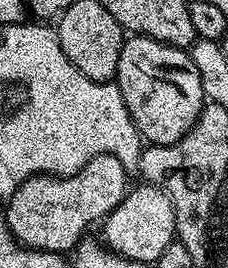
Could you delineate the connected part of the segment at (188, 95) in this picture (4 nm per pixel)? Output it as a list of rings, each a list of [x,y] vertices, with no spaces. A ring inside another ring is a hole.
[[[131,34],[123,42],[116,82],[139,136],[155,147],[185,137],[204,106],[200,77],[189,54],[147,35]]]

